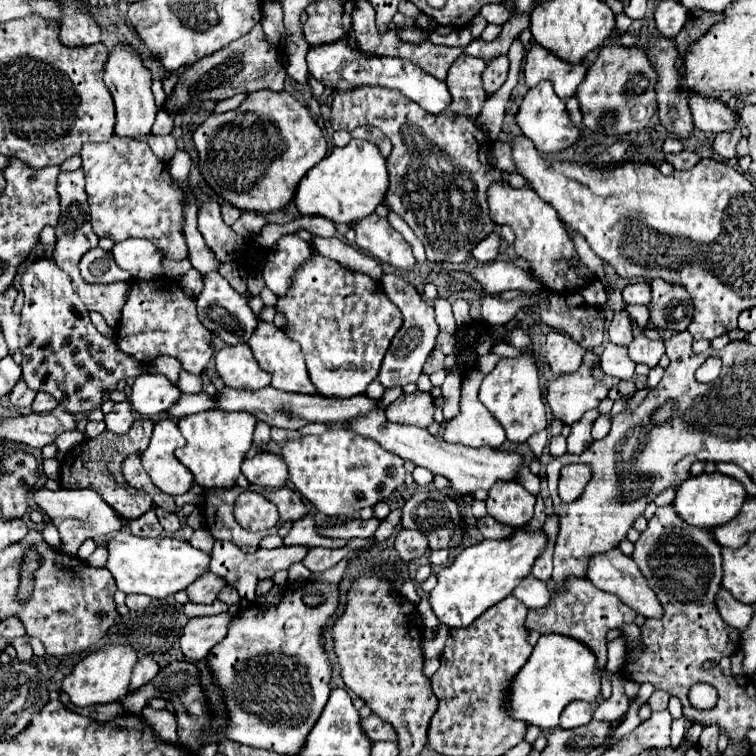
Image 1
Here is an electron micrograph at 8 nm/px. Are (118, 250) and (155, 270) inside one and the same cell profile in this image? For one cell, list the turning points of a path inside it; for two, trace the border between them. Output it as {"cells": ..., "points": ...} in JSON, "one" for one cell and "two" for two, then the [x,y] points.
{"cells":"one","points":[[138,262]]}

